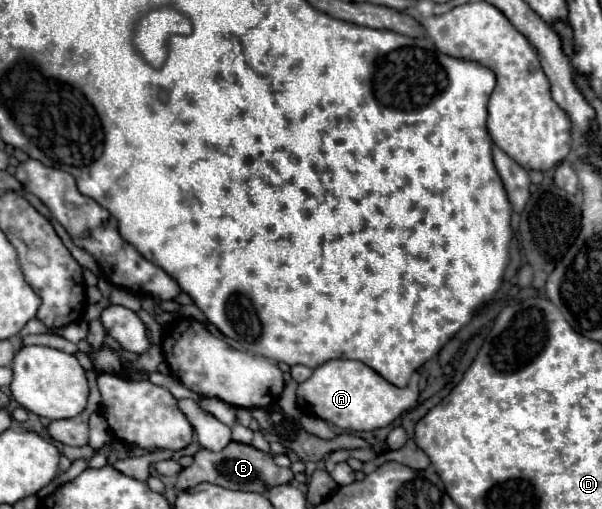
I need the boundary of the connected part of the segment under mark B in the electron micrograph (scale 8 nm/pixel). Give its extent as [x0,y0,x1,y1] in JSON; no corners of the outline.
[176,441,294,493]

